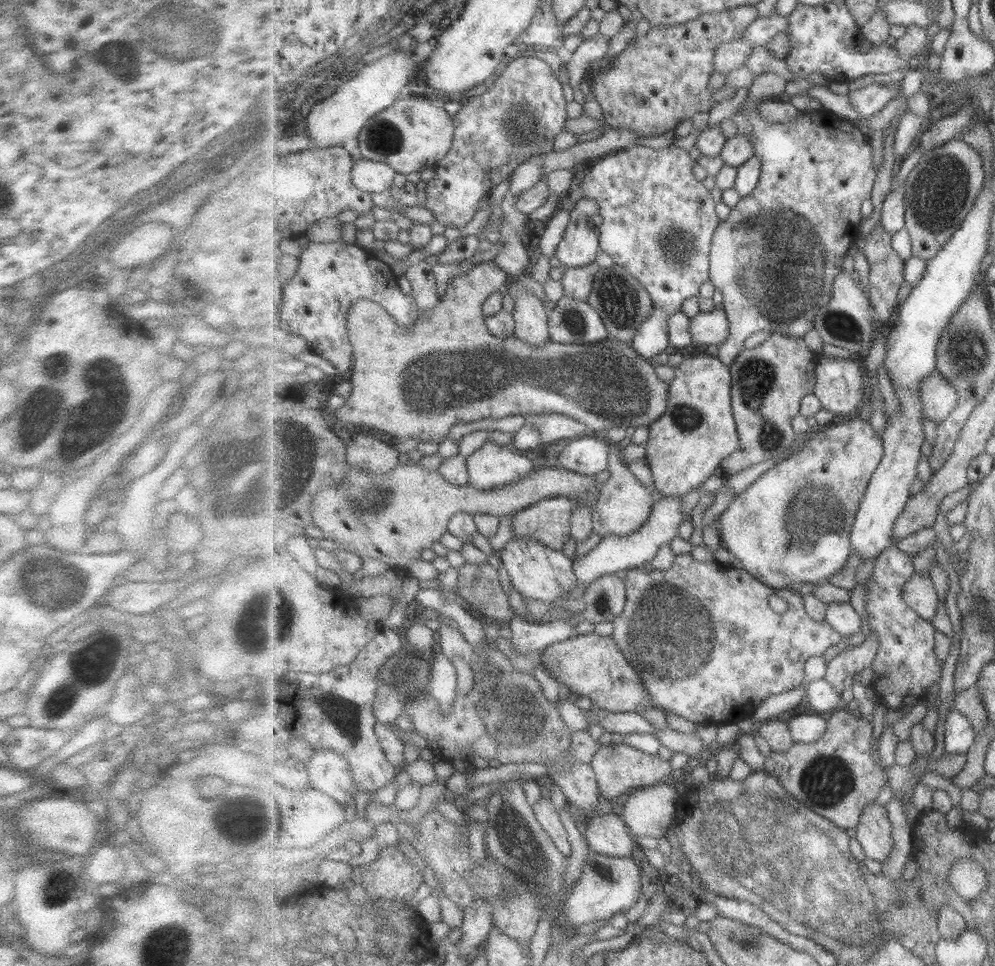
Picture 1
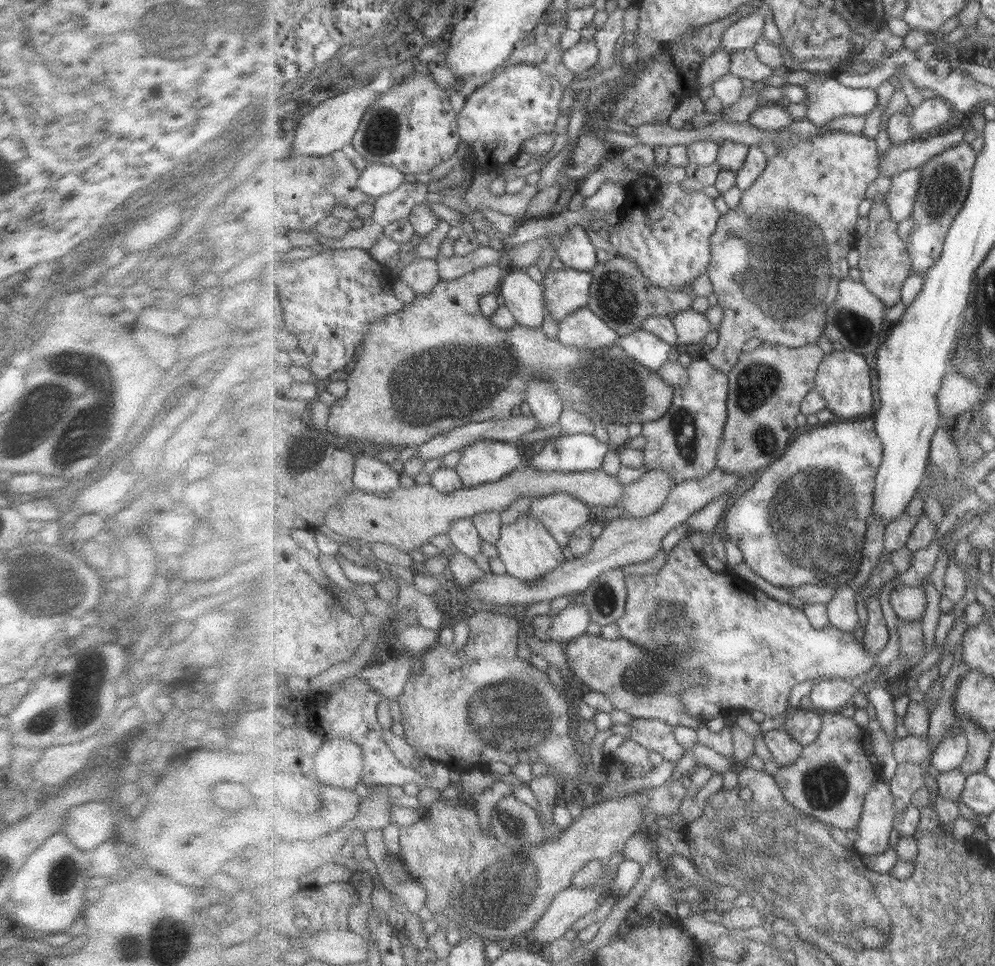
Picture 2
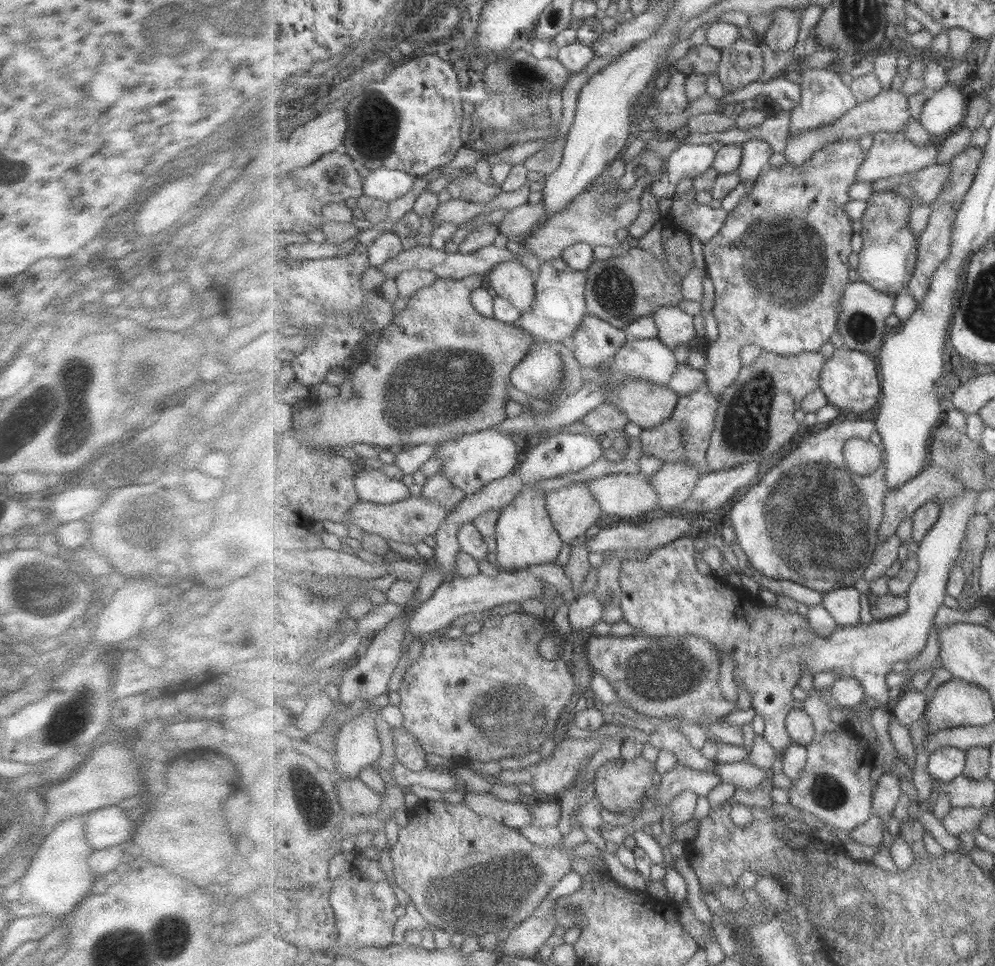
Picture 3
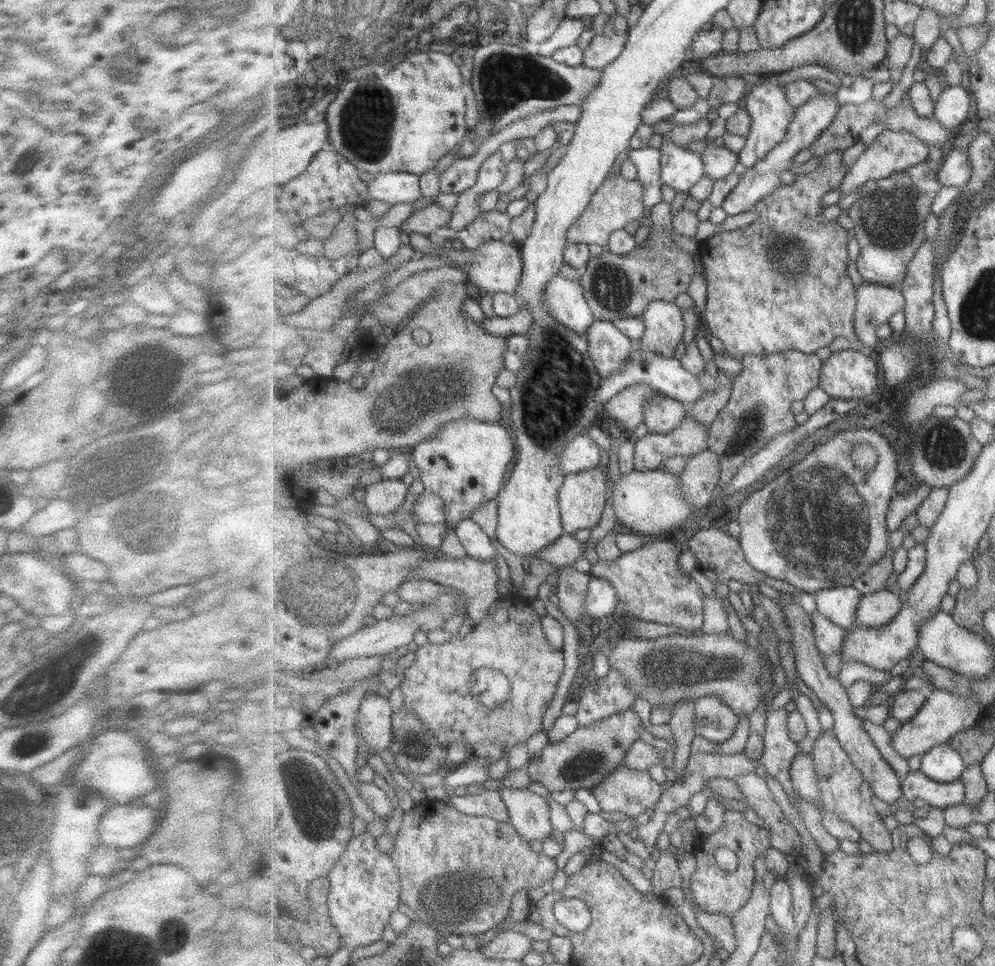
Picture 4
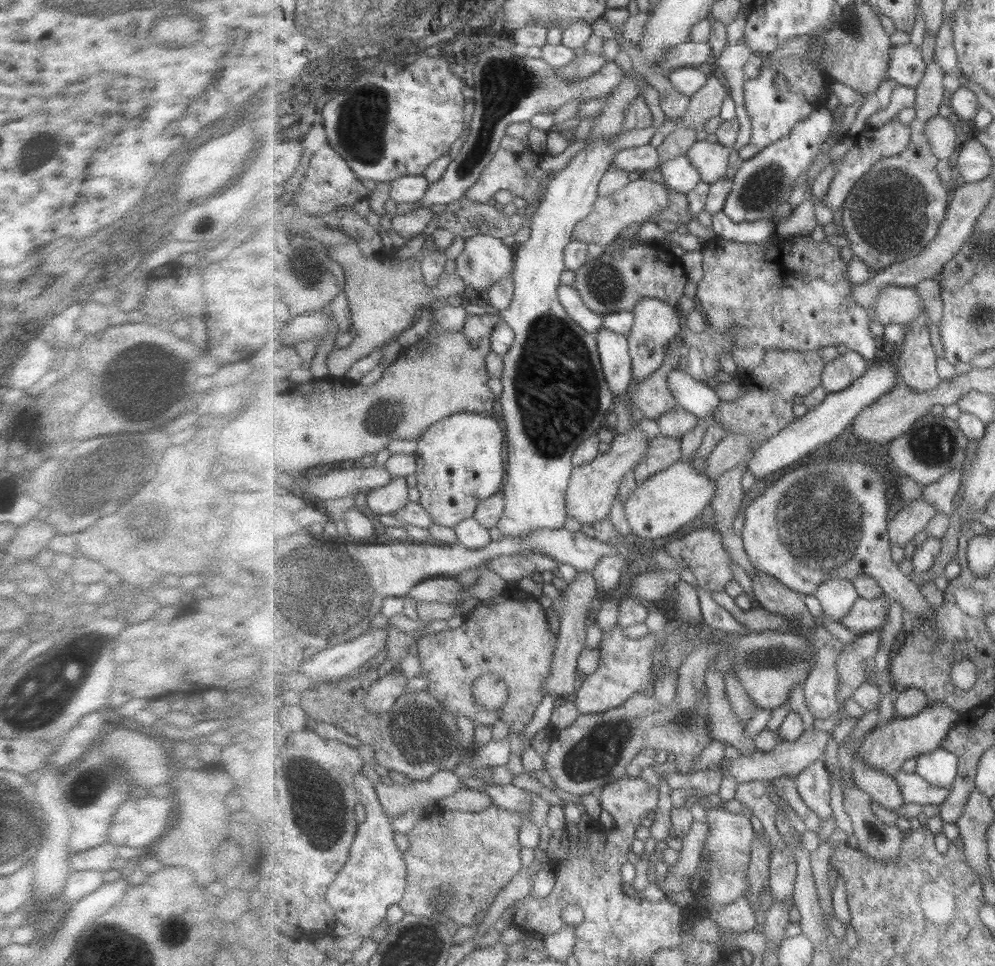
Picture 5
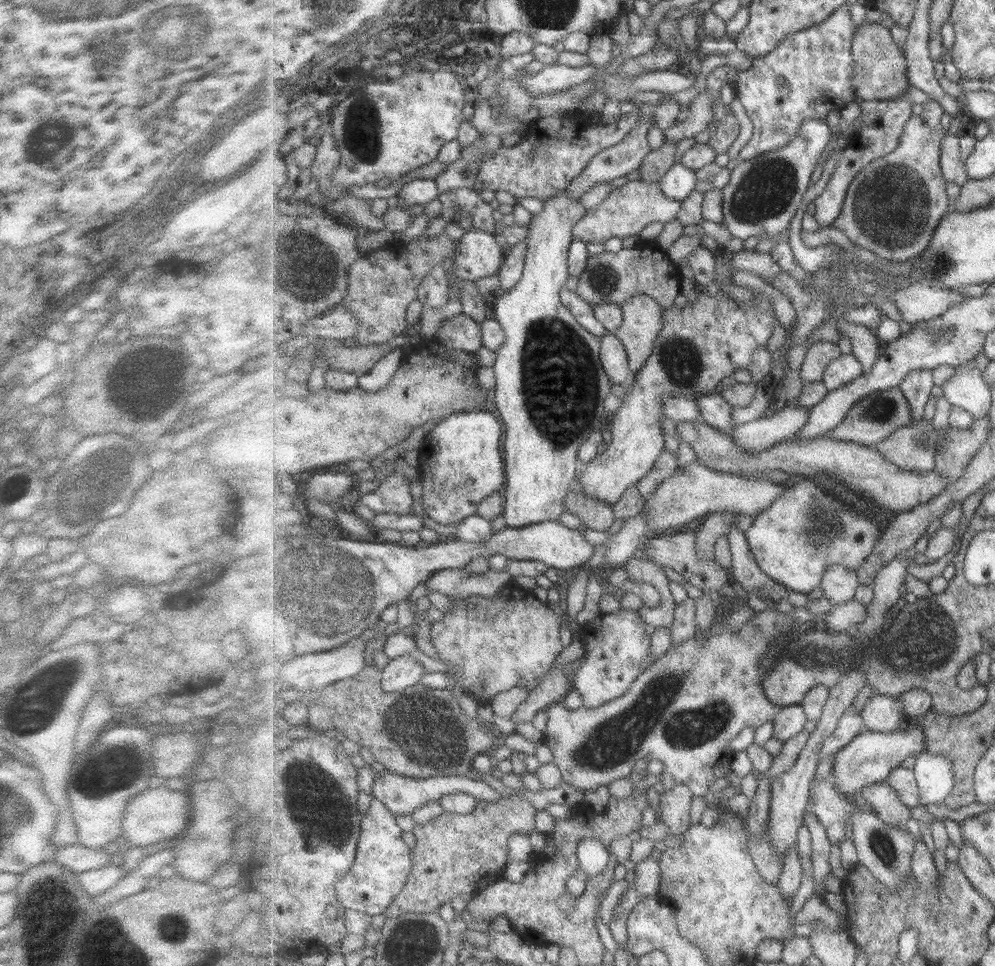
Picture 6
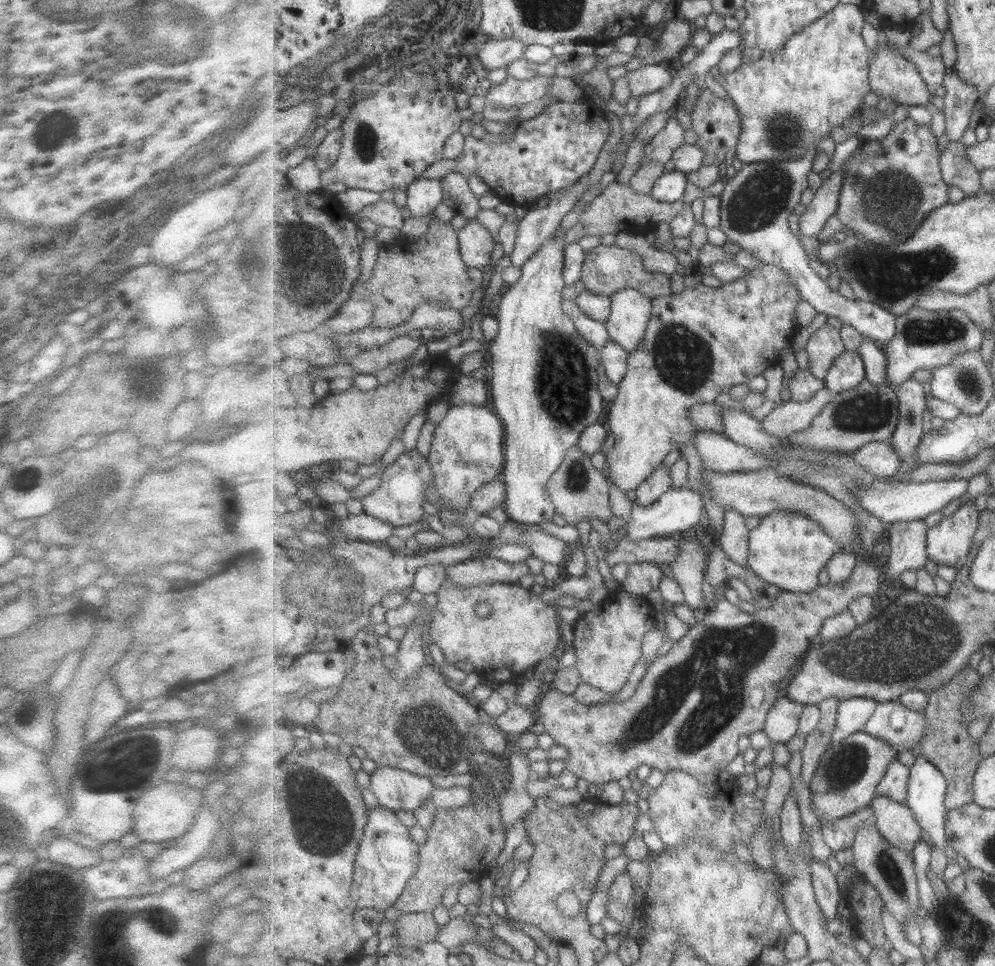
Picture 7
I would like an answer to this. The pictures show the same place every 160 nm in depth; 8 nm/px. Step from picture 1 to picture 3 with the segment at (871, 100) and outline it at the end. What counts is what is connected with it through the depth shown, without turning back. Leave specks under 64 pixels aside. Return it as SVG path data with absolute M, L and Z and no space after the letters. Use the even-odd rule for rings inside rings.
M779 9L773 11L773 19L769 22L764 34L764 43L778 54L789 54L795 48L799 36L799 13L804 9ZM805 64L800 76L802 77L800 83L802 97L799 104L791 111L788 138L797 136L797 134L801 134L801 131L807 129L831 124L860 103L853 94L850 85L845 84L841 80L841 74L833 68L811 68Z

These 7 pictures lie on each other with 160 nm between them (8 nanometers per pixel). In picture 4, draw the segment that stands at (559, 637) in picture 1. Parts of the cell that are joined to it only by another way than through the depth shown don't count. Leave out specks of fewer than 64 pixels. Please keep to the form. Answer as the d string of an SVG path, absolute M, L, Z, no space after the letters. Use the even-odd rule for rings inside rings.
M592 577L586 596L585 618L598 621L609 614L613 615L618 602L616 594L617 591L610 582Z

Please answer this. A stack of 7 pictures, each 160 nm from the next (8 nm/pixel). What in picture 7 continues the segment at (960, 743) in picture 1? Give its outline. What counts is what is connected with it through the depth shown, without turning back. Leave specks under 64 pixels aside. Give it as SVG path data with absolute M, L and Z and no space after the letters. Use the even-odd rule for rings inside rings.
M919 754L910 768L907 802L904 804L913 812L915 820L923 832L933 841L933 847L945 850L947 808L945 796L948 791L948 782L939 767L926 756Z

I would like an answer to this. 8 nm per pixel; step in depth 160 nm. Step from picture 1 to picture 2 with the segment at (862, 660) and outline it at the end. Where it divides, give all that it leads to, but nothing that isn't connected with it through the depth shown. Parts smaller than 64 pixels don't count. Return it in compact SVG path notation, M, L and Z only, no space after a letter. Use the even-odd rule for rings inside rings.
M876 592L867 599L868 621L863 636L866 652L878 654L889 642L889 628L883 618L883 610L877 599Z

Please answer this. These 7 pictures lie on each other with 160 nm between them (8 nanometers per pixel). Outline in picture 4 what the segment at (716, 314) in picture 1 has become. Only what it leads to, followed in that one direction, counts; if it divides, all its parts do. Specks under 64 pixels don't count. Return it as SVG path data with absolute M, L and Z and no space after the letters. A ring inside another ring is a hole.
M655 300L648 304L641 318L645 322L645 333L636 342L635 350L639 354L649 352L673 358L684 341L682 308L672 302Z

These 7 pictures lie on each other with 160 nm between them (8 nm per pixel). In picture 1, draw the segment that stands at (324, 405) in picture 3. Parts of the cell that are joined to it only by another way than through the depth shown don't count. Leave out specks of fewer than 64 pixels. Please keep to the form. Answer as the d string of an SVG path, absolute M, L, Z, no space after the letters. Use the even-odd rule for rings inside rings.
M493 261L480 262L467 272L467 274L459 274L455 276L446 288L444 297L439 301L436 308L432 310L426 317L425 321L417 320L413 330L401 329L397 325L397 320L393 319L393 315L379 303L361 299L355 301L351 309L349 309L349 337L354 349L353 368L350 382L352 383L352 392L346 398L344 405L334 411L333 423L340 425L367 426L376 428L389 434L401 443L409 437L417 438L419 442L439 443L445 436L449 428L453 428L457 422L475 422L475 420L483 420L483 418L505 418L511 415L547 415L547 414L563 414L582 422L589 428L590 433L604 433L615 427L629 428L629 426L649 426L656 420L663 417L668 410L668 399L670 394L669 383L659 379L656 374L654 364L651 366L650 360L643 358L638 354L629 343L616 342L612 338L605 339L599 343L589 343L585 345L563 345L550 341L547 345L535 349L527 345L527 343L513 336L509 339L499 339L489 331L487 315L484 313L484 304L488 298L497 291L503 291L504 286L509 285L512 276L507 274L499 265Z

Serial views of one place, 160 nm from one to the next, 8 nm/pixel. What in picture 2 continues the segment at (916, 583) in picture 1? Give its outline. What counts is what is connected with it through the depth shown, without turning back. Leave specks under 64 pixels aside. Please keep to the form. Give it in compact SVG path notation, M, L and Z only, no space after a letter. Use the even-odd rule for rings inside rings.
M899 585L891 592L889 602L896 616L905 621L921 622L927 610L927 594L923 587Z

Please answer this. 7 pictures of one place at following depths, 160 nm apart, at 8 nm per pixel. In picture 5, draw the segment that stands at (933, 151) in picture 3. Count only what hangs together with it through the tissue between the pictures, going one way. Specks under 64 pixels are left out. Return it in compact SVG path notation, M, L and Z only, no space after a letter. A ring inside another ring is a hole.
M895 117L891 122L884 124L882 128L870 129L865 128L855 137L855 145L844 155L844 161L840 162L840 157L833 163L838 169L834 175L827 194L824 197L824 204L836 211L837 208L844 206L844 203L852 194L852 188L865 176L880 160L889 157L897 157L902 152L905 152L910 147L911 128L899 122Z

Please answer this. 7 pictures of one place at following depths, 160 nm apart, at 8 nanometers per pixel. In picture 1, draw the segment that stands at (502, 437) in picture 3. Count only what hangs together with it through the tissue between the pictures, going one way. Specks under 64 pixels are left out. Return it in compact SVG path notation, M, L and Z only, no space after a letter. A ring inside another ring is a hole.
M487 441L479 450L468 456L469 485L477 490L491 490L513 485L531 475L537 462L533 456L521 456L510 445Z

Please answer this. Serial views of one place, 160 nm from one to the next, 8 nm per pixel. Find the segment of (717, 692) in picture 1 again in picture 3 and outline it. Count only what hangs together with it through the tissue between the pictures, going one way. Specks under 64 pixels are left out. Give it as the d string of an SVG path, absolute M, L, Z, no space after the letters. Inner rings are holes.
M966 490L958 498L948 502L941 511L940 519L929 531L929 534L920 542L916 557L919 570L910 589L906 592L909 608L905 613L881 621L871 621L867 625L859 623L855 626L839 627L827 638L821 638L810 625L807 618L799 614L791 614L776 607L760 605L758 596L751 596L747 590L740 587L734 579L725 579L715 574L703 575L695 566L697 541L690 537L674 540L653 550L649 557L640 560L623 561L621 586L624 592L621 608L624 621L627 621L638 634L651 638L687 638L695 636L704 638L707 642L720 650L722 656L730 656L734 660L734 677L736 687L745 688L750 694L753 709L762 716L765 728L762 736L782 760L782 754L788 744L793 743L789 736L786 720L793 710L795 688L799 686L804 668L810 674L833 671L836 678L855 678L864 688L867 697L873 698L881 706L889 707L892 702L889 696L889 686L885 685L885 676L891 672L895 662L910 660L915 654L921 654L926 647L929 632L935 624L937 610L944 607L945 597L948 595L947 583L951 574L951 567L960 562L960 548L969 519L975 515L973 504L979 492Z

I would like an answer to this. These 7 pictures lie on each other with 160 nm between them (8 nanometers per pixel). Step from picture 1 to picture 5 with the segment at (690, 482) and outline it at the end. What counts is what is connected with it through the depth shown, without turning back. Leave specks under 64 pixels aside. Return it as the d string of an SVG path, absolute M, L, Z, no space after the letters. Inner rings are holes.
M659 434L650 440L645 460L637 464L634 472L636 480L642 483L651 476L663 472L678 461L684 460L681 452L681 441L663 434Z

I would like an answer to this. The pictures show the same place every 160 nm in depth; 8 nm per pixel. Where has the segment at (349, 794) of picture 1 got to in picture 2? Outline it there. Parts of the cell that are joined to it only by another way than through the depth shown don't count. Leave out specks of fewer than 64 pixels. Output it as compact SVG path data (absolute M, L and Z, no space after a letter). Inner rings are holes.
M347 739L321 741L317 754L316 775L323 785L355 790L364 771L363 749Z

